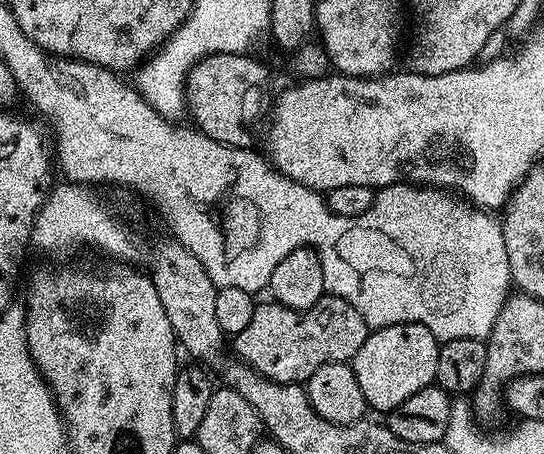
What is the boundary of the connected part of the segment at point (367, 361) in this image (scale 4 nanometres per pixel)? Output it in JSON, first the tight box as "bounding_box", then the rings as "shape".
{"bounding_box":[351,323,440,415],"shape":[[[399,323],[372,330],[351,362],[366,406],[370,410],[378,409],[381,415],[388,415],[392,409],[399,407],[399,403],[411,399],[415,391],[423,391],[423,387],[434,384],[440,350],[437,337],[419,323]]]}

